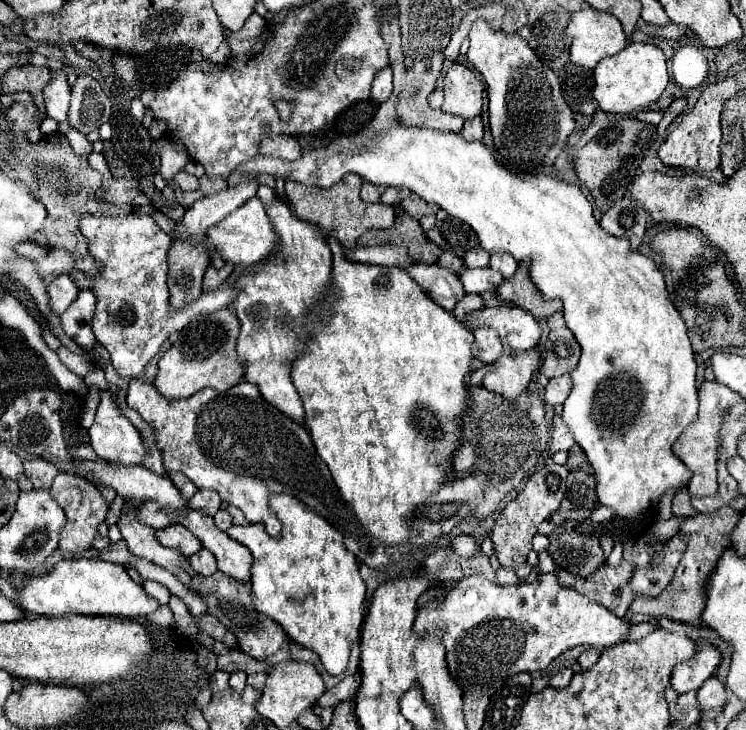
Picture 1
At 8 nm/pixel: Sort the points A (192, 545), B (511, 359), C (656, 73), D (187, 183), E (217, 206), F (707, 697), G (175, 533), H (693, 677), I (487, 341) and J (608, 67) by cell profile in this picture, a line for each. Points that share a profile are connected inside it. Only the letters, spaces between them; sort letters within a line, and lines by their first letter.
A G
B
C J
D
E
F
H
I

